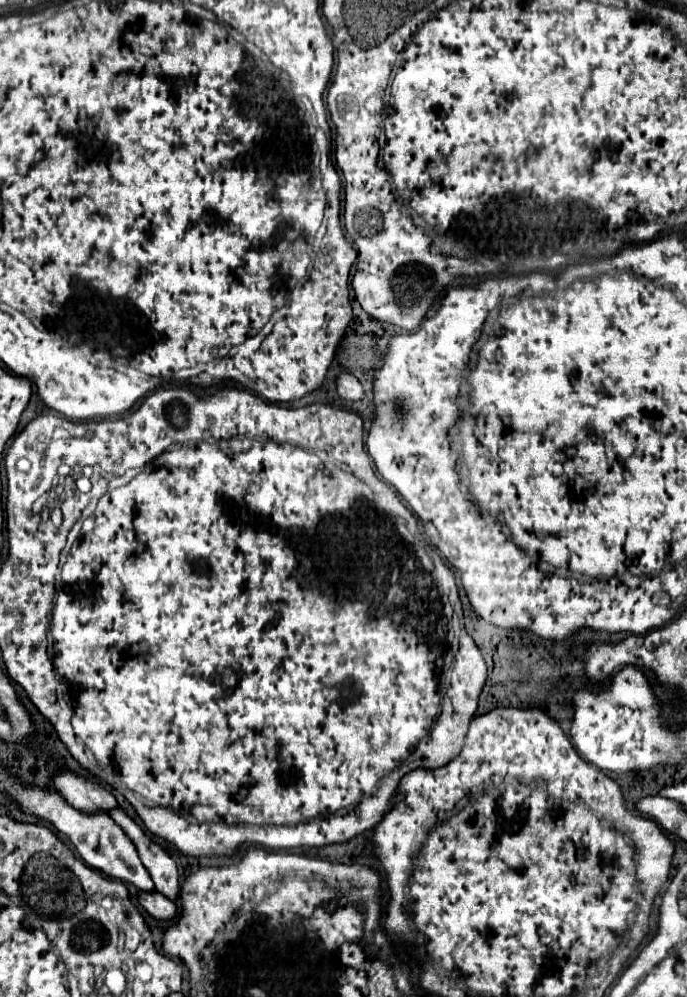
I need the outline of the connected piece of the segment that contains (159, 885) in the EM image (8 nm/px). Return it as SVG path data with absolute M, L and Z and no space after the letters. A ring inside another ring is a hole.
M121 808L113 810L109 816L121 826L121 830L135 844L143 866L147 868L147 872L151 874L151 878L155 882L157 892L161 892L169 900L177 900L181 884L179 884L179 870L177 870L177 864L173 862L173 858L159 844L149 840L145 836L145 832Z

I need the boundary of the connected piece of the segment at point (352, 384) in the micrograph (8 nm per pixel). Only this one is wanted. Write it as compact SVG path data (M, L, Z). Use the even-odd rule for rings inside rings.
M353 374L337 376L337 392L343 400L351 400L351 402L359 402L365 398L365 390Z

